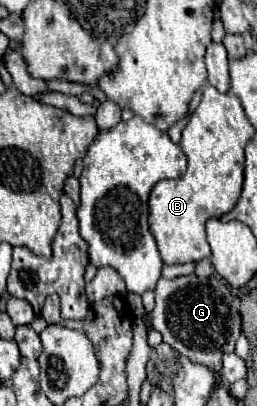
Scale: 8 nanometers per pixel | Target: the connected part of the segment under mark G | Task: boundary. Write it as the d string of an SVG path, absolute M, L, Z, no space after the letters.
M195 274L173 280L161 278L155 288L155 308L145 316L149 318L151 328L163 336L165 344L173 346L179 354L185 354L191 362L213 370L215 376L221 374L223 354L233 352L237 338L241 336L237 296L219 274L213 274L205 282L197 282Z

